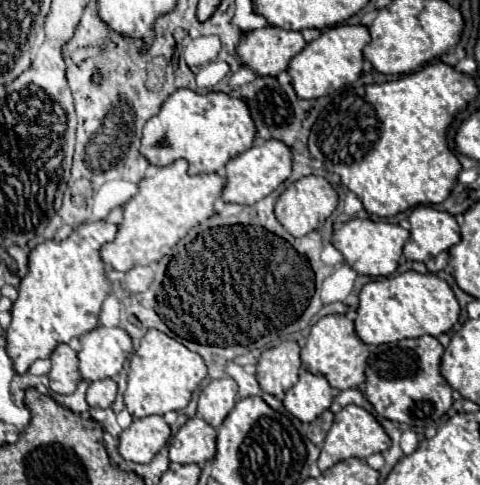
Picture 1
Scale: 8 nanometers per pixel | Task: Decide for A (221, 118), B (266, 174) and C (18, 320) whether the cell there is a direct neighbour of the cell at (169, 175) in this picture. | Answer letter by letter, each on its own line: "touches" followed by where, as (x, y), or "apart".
A: touches (188, 168)
B: touches (226, 183)
C: touches (105, 243)

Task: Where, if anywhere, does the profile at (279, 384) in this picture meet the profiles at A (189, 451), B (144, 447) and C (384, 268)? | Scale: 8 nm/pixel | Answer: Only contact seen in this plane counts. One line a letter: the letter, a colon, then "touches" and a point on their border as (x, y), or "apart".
A: apart
B: apart
C: apart

